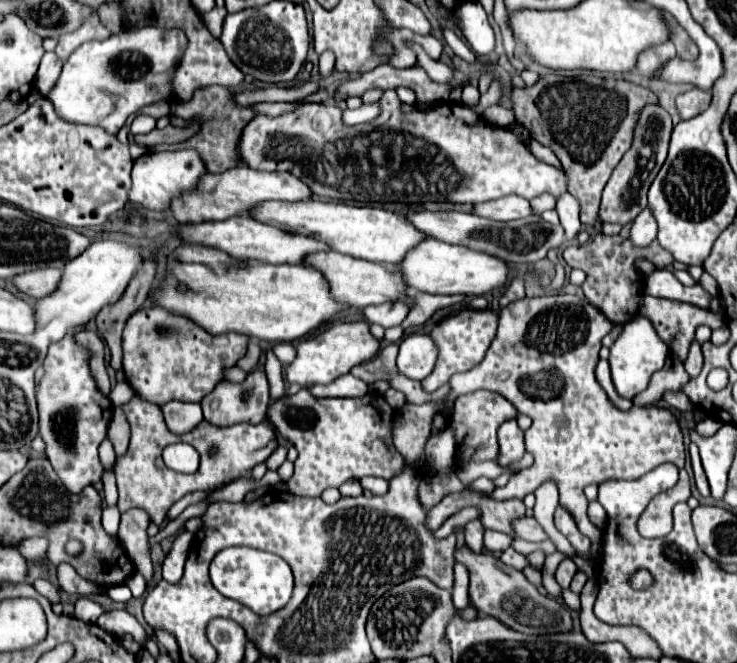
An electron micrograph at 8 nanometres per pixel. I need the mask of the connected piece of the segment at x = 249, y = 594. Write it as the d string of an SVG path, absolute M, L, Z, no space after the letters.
M226 548L218 552L210 563L209 575L211 583L220 594L238 600L240 604L262 616L284 608L294 588L294 576L290 566L280 556L254 548Z

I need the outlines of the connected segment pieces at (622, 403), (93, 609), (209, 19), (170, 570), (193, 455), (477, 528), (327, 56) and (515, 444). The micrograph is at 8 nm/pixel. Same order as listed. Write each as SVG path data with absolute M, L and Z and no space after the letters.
M600 360L598 366L596 366L596 380L598 384L604 388L604 392L608 394L610 402L620 408L620 410L630 410L632 408L632 402L630 400L624 400L622 396L618 396L614 384L612 384L612 378L610 378L610 366L608 366L608 360Z
M80 598L76 602L74 616L84 620L84 622L88 622L88 624L96 624L98 616L102 616L102 614L104 614L104 608L100 604L96 604L94 600L90 600L90 598Z
M214 8L206 14L202 14L202 22L206 22L208 26L208 32L218 38L220 32L222 32L222 22L224 22L224 16L226 16L226 10L224 8Z
M180 532L180 534L176 536L174 546L171 547L161 566L164 580L168 580L168 582L178 582L178 580L182 578L184 562L186 562L188 548L190 548L190 540L192 540L192 534L190 534L190 532Z
M178 442L178 444L170 444L164 448L164 462L168 468L172 468L176 472L192 474L198 470L200 456L190 444Z
M470 520L466 526L464 526L464 534L466 534L466 544L474 550L474 552L482 552L484 544L482 544L482 538L484 538L484 526L480 520Z
M322 52L318 62L320 62L320 74L322 74L322 78L328 76L334 70L334 54L332 52Z
M506 420L498 428L498 466L506 468L524 456L524 432L518 428L516 420Z

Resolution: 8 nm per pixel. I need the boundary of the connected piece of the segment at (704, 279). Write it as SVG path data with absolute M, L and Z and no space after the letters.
M706 271L702 274L699 284L711 295L717 297L719 295L718 284L716 280Z

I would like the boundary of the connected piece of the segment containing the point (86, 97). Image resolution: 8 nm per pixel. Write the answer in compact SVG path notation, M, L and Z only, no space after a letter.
M158 26L128 28L106 40L86 42L64 62L60 80L48 98L64 120L102 126L110 134L118 134L130 114L170 96L168 82L186 46L186 34L180 28Z

